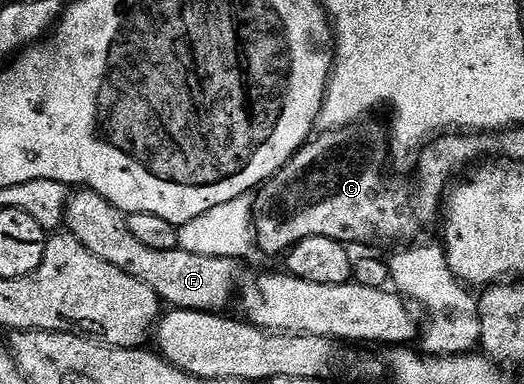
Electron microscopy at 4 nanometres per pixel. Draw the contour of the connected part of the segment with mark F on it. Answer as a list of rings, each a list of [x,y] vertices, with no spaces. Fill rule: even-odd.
[[[88,189],[74,190],[66,198],[64,208],[63,227],[68,234],[74,235],[82,245],[91,249],[95,257],[103,257],[107,265],[115,265],[115,269],[123,269],[123,273],[135,277],[135,281],[143,281],[143,285],[147,285],[147,289],[151,289],[162,304],[170,308],[217,313],[233,291],[238,266],[234,260],[203,257],[199,253],[187,253],[180,249],[147,249],[147,245],[131,237],[131,229],[127,229],[121,210],[99,193]]]

